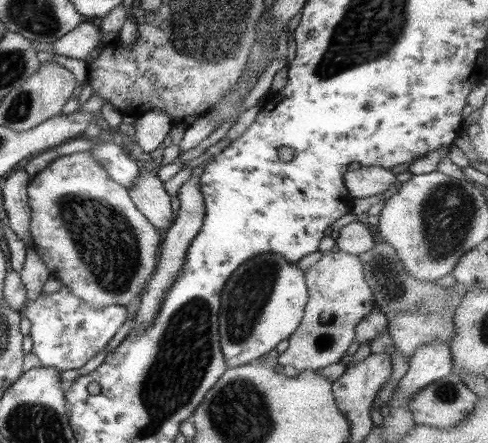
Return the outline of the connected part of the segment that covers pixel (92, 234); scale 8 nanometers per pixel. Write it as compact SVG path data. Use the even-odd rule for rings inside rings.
M91 151L56 158L31 179L27 193L32 211L32 248L46 264L51 276L60 279L62 286L70 289L70 293L78 296L86 305L98 308L110 305L126 307L134 302L155 272L156 256L161 251L160 234L136 208L128 189L109 177L103 166L93 159Z

